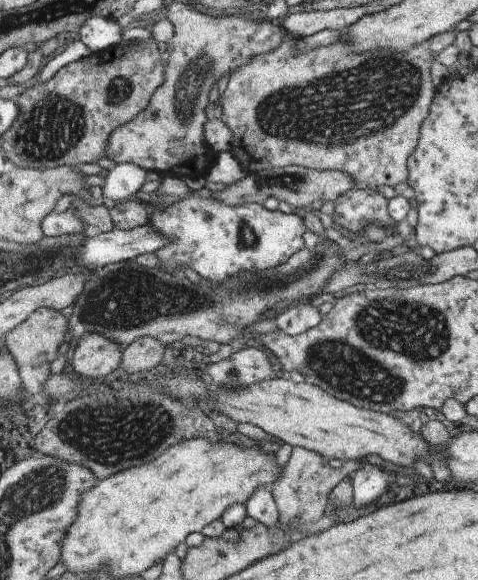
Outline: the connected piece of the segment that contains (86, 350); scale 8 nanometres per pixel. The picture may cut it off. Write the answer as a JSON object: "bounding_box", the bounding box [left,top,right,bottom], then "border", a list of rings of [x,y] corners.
{"bounding_box":[70,332,125,382],"border":[[[86,332],[78,341],[70,366],[89,382],[106,379],[121,367],[125,349],[113,339],[98,332]]]}

